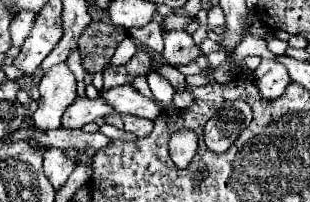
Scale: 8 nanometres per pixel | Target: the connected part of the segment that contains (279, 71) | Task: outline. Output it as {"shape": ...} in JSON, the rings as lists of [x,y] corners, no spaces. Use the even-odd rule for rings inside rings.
{"shape":[[[262,60],[254,76],[264,100],[280,98],[280,94],[284,94],[286,86],[292,82],[288,68],[278,60]]]}

